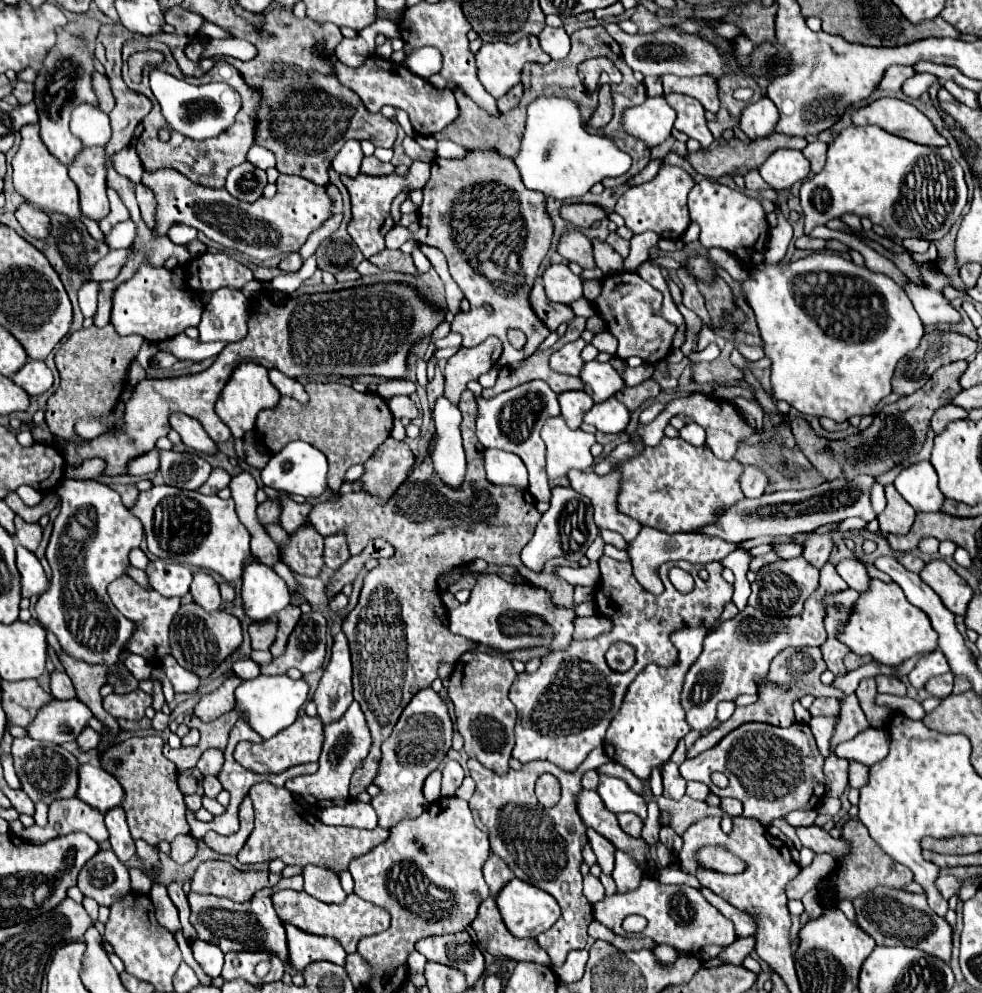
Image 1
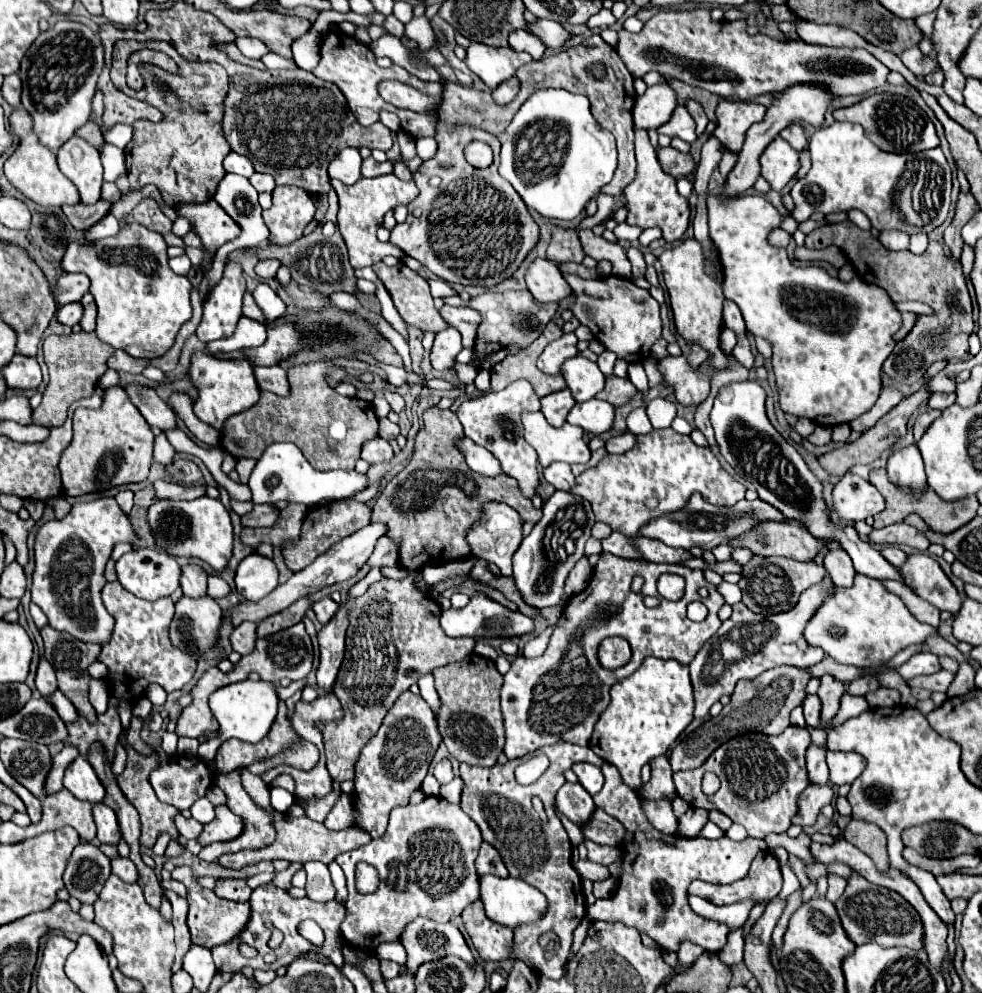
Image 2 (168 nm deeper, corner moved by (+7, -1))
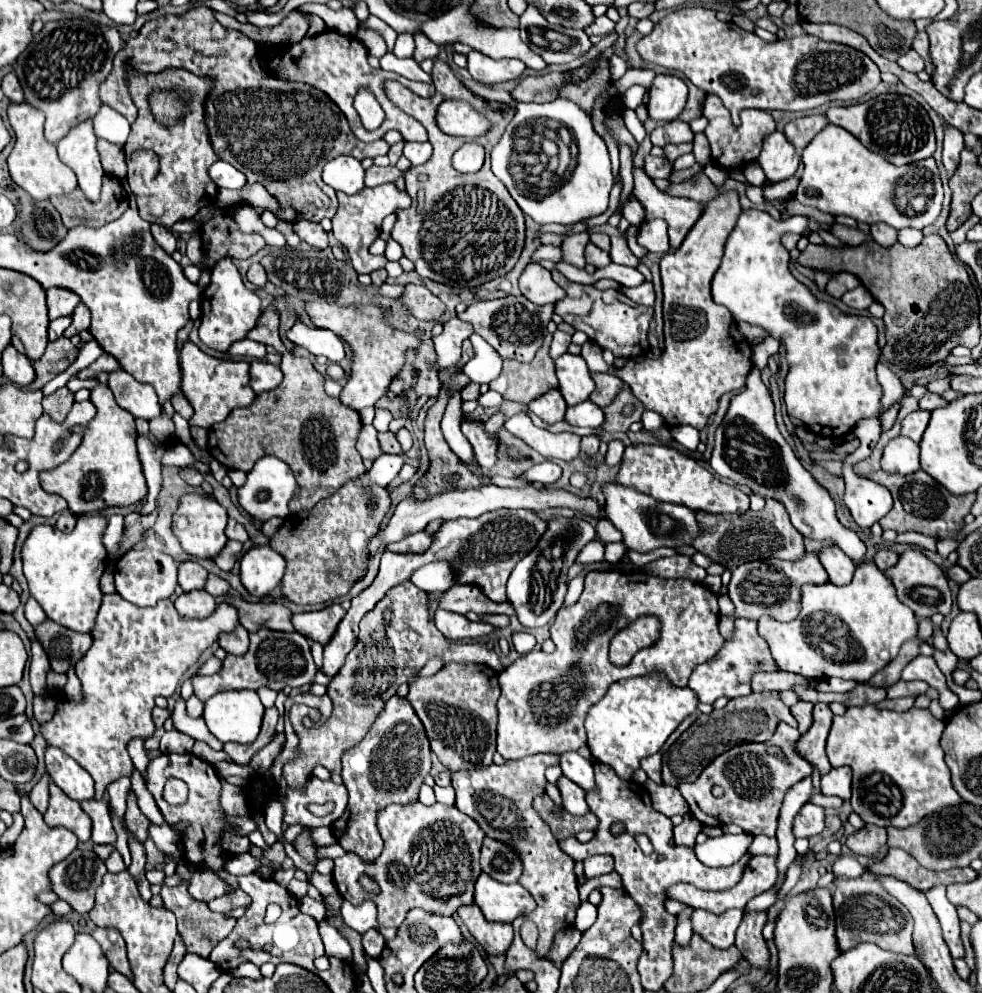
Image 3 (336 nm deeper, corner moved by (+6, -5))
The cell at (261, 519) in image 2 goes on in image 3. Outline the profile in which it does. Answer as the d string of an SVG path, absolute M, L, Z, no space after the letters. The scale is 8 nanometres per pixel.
M228 520L226 536L228 536L230 540L238 540L238 542L246 542L246 540L250 540L246 528L244 528L240 522L236 522L236 520Z

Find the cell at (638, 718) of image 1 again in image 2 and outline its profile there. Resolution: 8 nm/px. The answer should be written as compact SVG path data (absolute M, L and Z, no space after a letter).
M649 656L629 678L613 684L609 694L611 702L601 712L589 746L597 756L619 770L627 786L641 788L641 768L651 758L665 754L693 720L695 698L687 666Z

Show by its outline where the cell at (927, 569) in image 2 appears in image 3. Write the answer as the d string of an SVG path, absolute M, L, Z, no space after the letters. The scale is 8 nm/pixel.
M906 550L904 554L900 554L898 564L888 568L884 574L896 586L900 602L904 602L908 608L912 608L912 612L918 618L930 618L936 612L940 612L944 616L950 614L952 592L948 588L948 580L946 580L944 572L942 572L942 568L938 564L934 564L930 558L926 558L920 550Z

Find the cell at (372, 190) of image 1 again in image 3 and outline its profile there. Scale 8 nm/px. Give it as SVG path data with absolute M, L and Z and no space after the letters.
M380 184L376 188L362 188L358 194L344 194L344 192L336 192L338 196L338 212L332 218L334 224L334 236L336 240L348 250L352 266L358 274L370 274L372 270L384 268L386 266L386 256L374 256L370 254L370 244L380 236L380 226L382 220L400 210L400 208L408 208L410 206L410 198L406 190L398 190L396 184Z

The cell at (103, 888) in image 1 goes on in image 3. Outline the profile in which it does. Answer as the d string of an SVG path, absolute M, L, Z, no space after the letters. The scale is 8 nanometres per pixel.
M74 850L50 870L52 890L78 914L86 916L94 906L94 894L106 874L104 860L92 850Z

